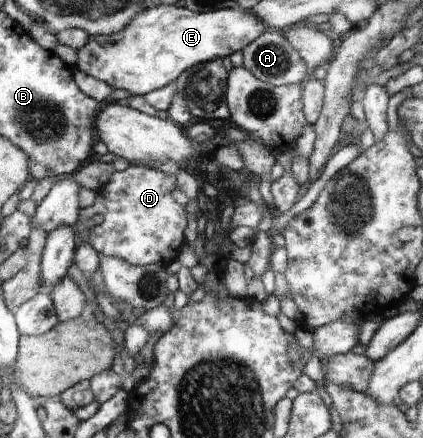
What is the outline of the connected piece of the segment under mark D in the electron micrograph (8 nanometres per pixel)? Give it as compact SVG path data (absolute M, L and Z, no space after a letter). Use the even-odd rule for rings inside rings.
M129 166L123 171L114 172L110 179L97 193L94 203L79 211L80 220L91 225L89 244L105 256L114 256L135 266L156 264L167 268L175 259L179 259L181 250L186 245L184 229L187 219L184 201L177 195L177 176L149 166ZM102 215L102 223L92 225L91 219Z

